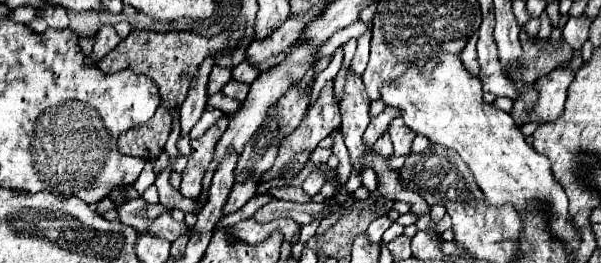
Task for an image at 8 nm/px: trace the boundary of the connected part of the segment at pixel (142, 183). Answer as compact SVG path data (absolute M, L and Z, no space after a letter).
M146 161L143 171L140 173L139 177L133 184L133 187L142 195L147 188L154 184L156 179L156 174L154 171L153 163Z

